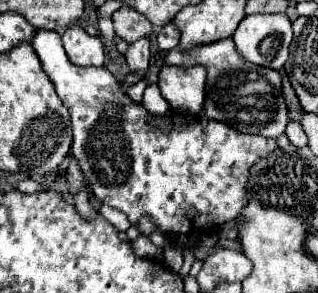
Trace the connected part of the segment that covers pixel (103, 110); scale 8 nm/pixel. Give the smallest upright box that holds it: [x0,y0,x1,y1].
[31,31,277,247]

